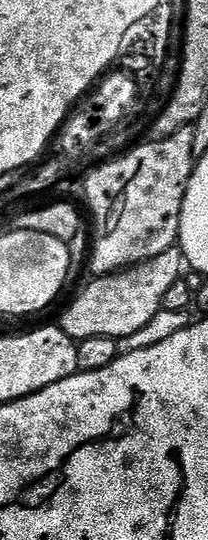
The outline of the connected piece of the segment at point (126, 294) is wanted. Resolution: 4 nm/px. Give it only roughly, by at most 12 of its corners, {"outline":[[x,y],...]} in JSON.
{"outline":[[179,246],[93,278],[59,326],[121,339],[162,309],[182,277]]}

